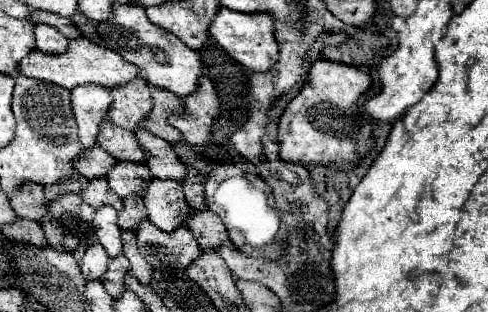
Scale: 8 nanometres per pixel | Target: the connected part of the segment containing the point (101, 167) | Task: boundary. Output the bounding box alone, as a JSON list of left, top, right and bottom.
[77,147,117,179]

